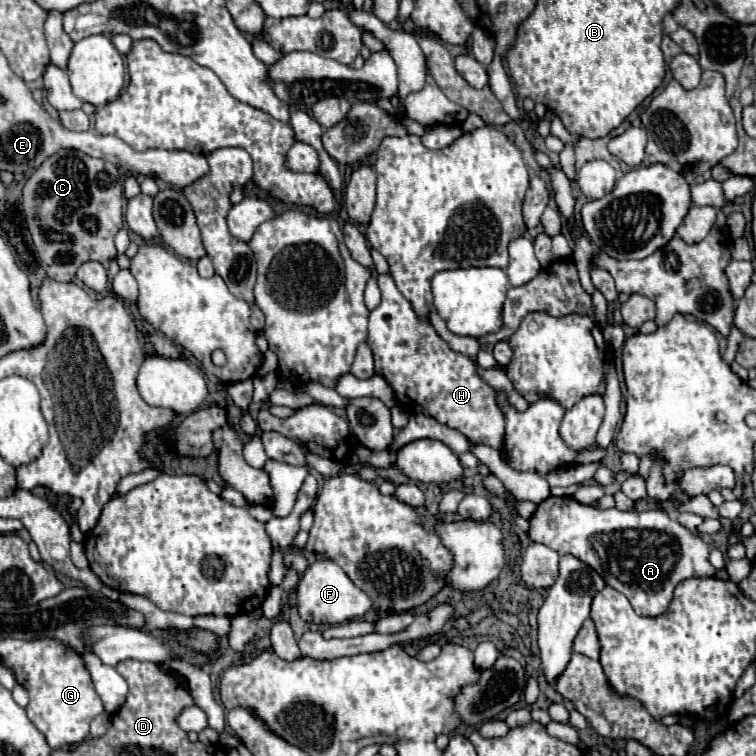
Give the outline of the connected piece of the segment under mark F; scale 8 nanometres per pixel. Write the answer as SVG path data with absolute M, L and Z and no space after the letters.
M317 560L307 566L297 584L297 608L299 616L315 624L341 624L351 618L361 618L371 610L371 600L363 594L333 560Z

